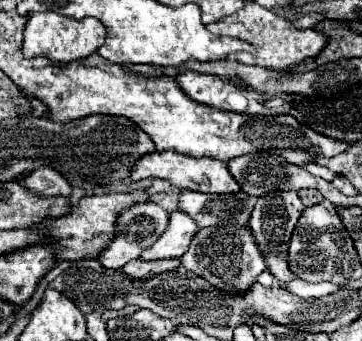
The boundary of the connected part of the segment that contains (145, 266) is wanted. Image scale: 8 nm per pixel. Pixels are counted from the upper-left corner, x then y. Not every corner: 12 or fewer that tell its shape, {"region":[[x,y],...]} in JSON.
{"region":[[134,259],[122,267],[132,279],[172,271],[180,259],[140,261]]}

